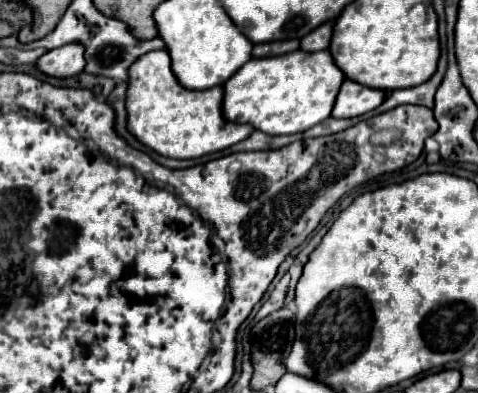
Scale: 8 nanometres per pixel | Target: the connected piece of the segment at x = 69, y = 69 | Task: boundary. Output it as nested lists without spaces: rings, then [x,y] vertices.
[[[69,44],[57,50],[51,50],[37,60],[37,70],[51,78],[77,76],[83,70],[83,66],[85,66],[83,50],[77,44]]]

